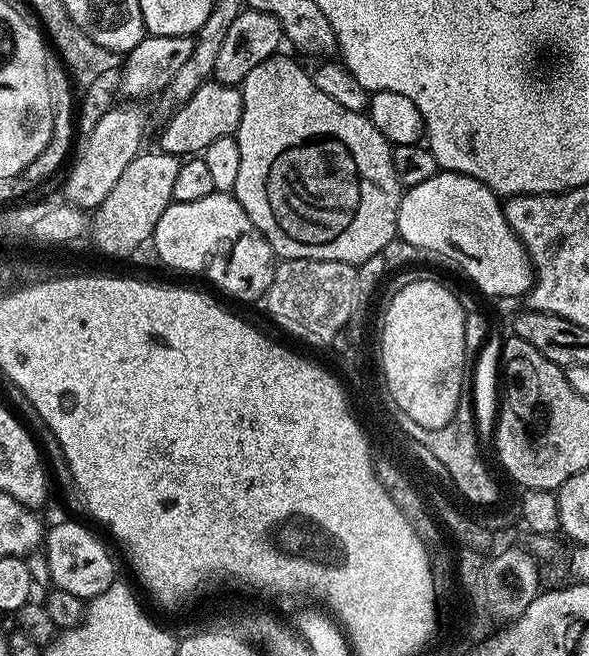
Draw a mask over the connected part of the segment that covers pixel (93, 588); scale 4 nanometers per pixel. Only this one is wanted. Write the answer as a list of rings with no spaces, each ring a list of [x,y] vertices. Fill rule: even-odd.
[[[64,520],[47,529],[42,541],[42,560],[45,565],[48,563],[48,576],[55,587],[70,590],[70,594],[85,602],[102,594],[102,590],[117,579],[116,564],[107,546],[90,529],[72,520]]]

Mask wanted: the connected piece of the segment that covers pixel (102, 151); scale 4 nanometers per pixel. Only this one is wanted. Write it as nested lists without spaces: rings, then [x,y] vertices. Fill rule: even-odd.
[[[120,102],[111,108],[98,126],[86,138],[88,144],[80,152],[80,157],[71,161],[67,169],[68,181],[64,184],[63,199],[76,208],[94,210],[114,190],[118,178],[134,162],[134,158],[142,151],[140,139],[144,136],[144,123],[148,116],[139,108],[136,102]],[[124,103],[124,104],[123,104]],[[76,160],[76,161],[75,161]],[[72,168],[72,169],[71,169]]]

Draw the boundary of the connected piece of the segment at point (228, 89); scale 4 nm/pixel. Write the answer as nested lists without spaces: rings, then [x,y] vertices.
[[[207,82],[194,91],[193,96],[186,102],[181,103],[176,113],[164,124],[164,129],[160,132],[159,151],[169,152],[171,156],[181,158],[192,158],[197,154],[202,154],[210,142],[215,142],[218,138],[235,136],[238,126],[242,122],[242,94],[239,87],[231,84],[222,84],[219,82]]]

